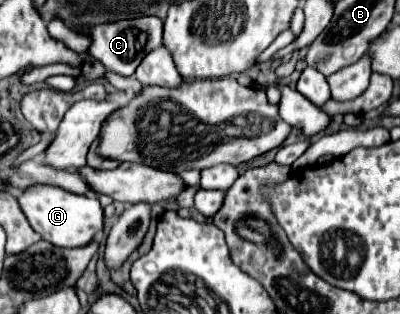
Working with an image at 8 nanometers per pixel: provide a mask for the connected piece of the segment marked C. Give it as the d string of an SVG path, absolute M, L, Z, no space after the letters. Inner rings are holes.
M145 16L145 18L135 18L135 20L121 20L113 24L101 24L91 28L91 38L93 44L89 48L89 54L99 60L105 70L121 74L121 76L131 76L135 68L141 64L141 60L157 46L163 44L163 20L155 16Z

